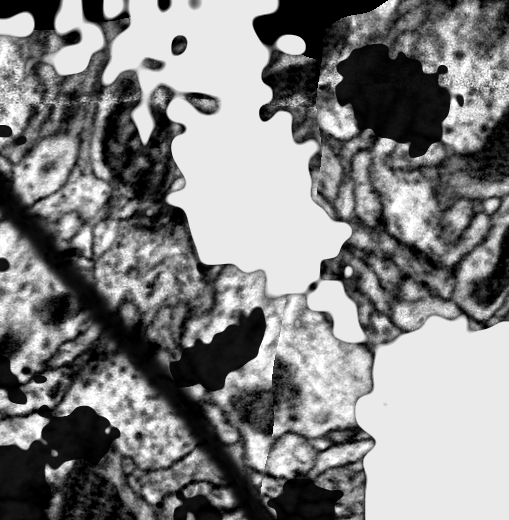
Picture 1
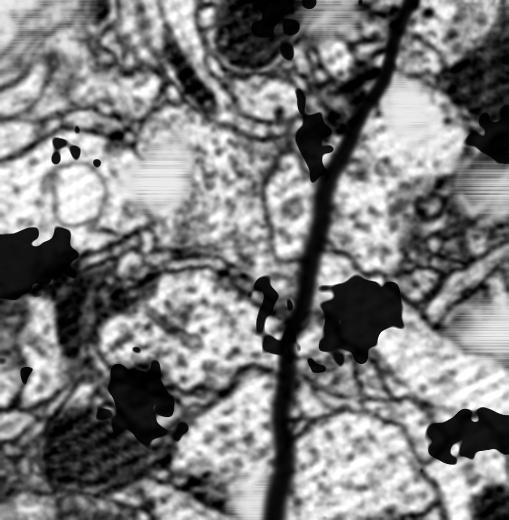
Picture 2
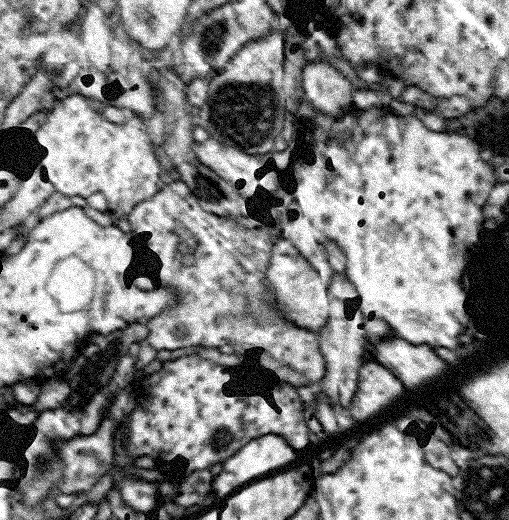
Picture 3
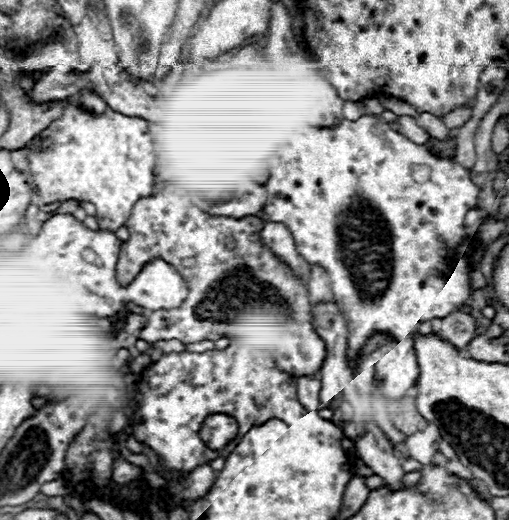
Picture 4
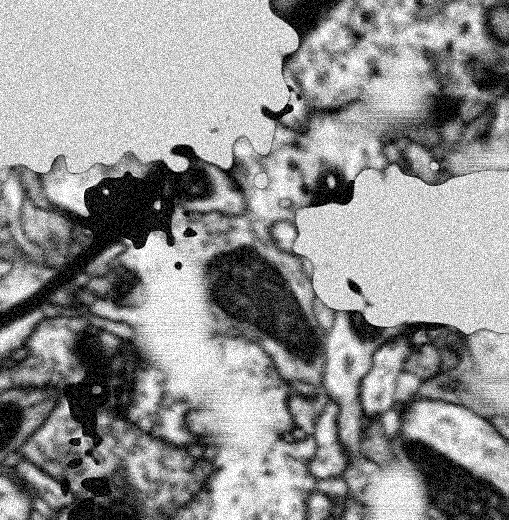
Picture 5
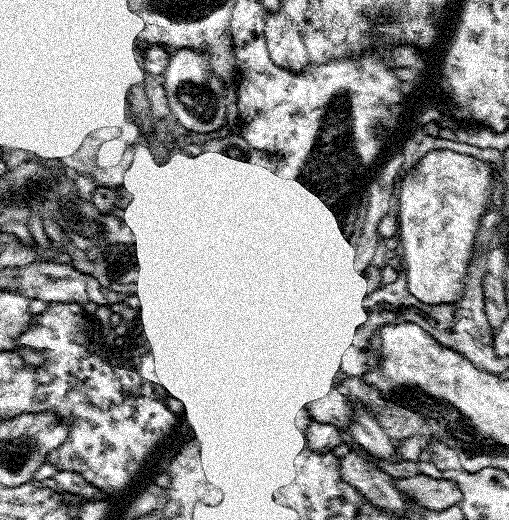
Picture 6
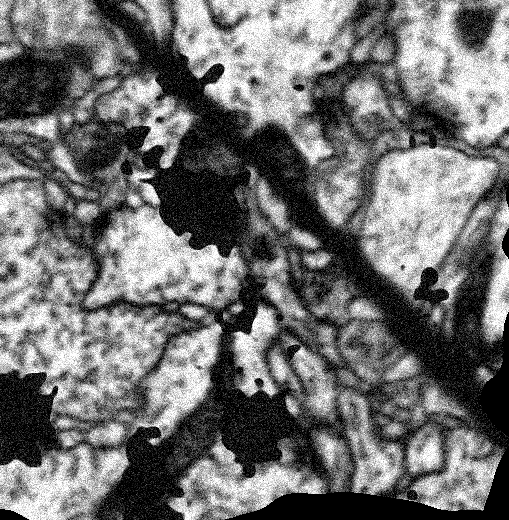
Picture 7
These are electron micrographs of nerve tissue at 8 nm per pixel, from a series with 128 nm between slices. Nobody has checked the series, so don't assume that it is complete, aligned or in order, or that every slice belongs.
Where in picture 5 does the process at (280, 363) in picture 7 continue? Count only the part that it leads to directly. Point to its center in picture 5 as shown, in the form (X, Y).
(318, 506)

